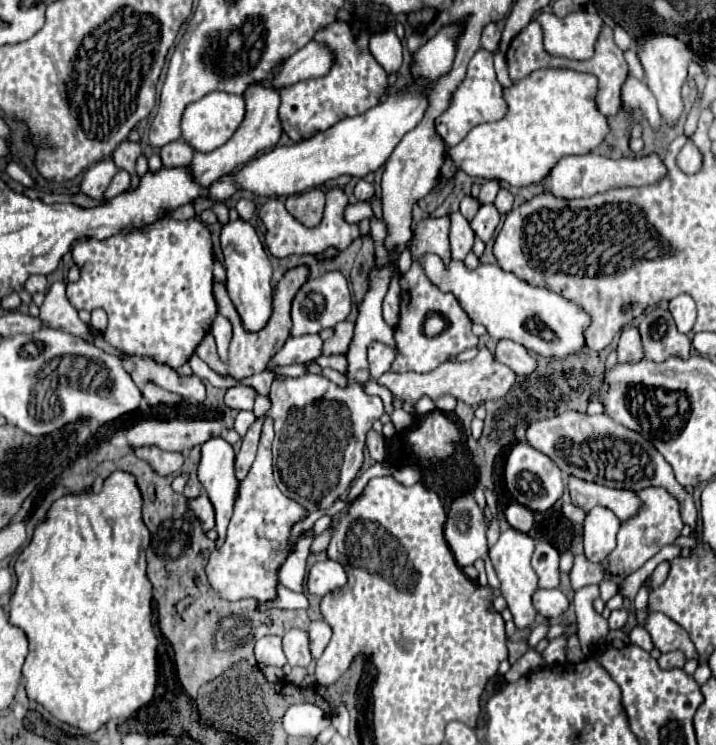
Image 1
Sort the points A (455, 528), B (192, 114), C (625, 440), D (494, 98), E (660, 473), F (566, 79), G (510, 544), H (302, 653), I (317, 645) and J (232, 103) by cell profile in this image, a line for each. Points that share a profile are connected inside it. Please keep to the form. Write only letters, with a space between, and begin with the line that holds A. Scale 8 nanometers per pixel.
A
B J
C E
D
F
G
H
I

